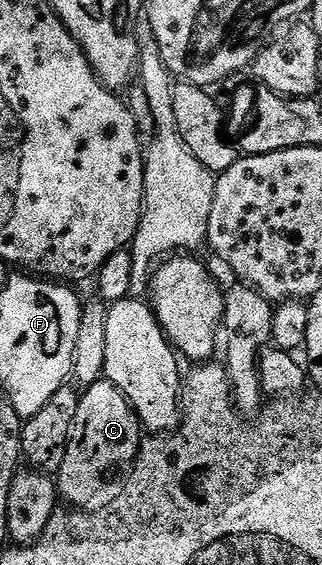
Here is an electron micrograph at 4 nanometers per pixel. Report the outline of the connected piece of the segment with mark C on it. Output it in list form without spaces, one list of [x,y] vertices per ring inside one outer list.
[[[106,379],[88,386],[79,398],[65,461],[57,474],[57,491],[75,507],[87,507],[105,475],[119,465],[130,464],[143,442],[143,428],[124,393]]]

